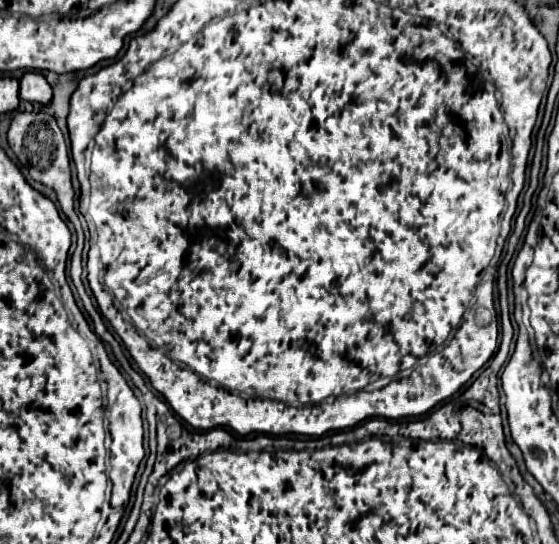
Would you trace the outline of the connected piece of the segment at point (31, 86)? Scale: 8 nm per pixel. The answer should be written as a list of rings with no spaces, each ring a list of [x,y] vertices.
[[[26,72],[20,80],[20,98],[26,102],[36,102],[48,106],[52,102],[52,86],[42,74]]]

